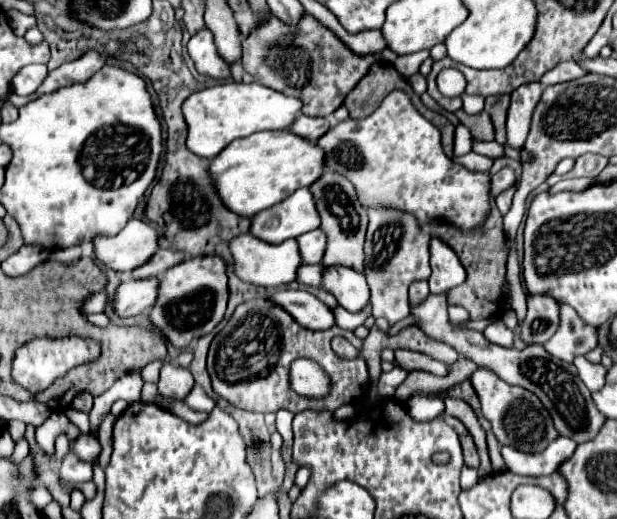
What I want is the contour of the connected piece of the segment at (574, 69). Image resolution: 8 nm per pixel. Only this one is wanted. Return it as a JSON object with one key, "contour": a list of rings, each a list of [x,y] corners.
{"contour":[[[569,60],[569,62],[563,62],[563,64],[557,64],[553,70],[549,70],[541,84],[543,86],[553,86],[553,84],[561,84],[561,82],[571,82],[571,80],[577,80],[581,76],[589,74],[583,66],[579,66],[575,60]]]}

